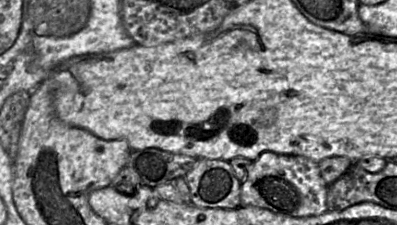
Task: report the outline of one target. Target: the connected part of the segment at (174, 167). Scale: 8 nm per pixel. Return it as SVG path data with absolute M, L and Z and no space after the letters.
M147 148L132 150L126 166L139 176L142 185L154 189L178 177L184 177L197 160L192 156Z

